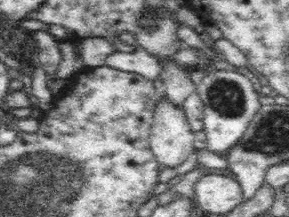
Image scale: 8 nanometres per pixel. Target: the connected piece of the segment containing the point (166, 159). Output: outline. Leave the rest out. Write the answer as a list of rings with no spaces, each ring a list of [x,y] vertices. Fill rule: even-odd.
[[[167,97],[156,101],[153,109],[153,124],[150,135],[153,156],[157,159],[159,166],[164,166],[164,169],[176,167],[178,164],[185,162],[191,153],[195,153],[194,133],[191,131],[191,126],[189,126],[183,108],[173,105]]]

